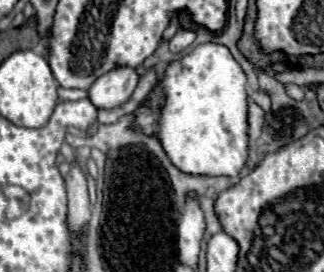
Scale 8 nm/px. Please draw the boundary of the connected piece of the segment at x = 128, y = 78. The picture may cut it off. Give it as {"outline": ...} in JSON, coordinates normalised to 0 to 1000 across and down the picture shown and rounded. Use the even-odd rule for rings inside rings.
{"outline":[[[361,243],[306,279],[275,324],[275,368],[299,397],[349,397],[404,360],[429,309],[429,272],[404,243]]]}

